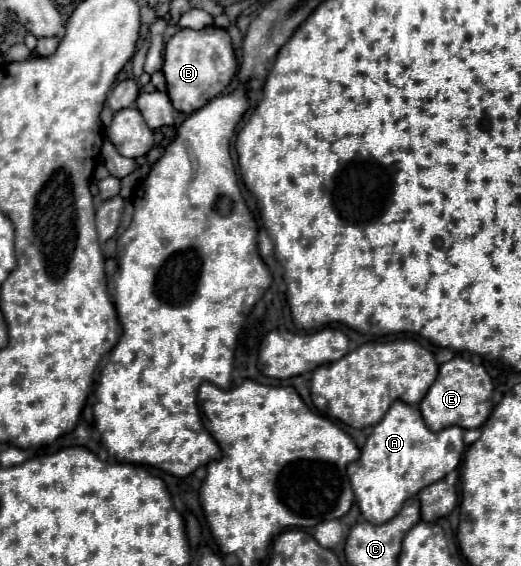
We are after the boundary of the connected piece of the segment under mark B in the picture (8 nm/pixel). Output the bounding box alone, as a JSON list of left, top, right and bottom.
[162,26,236,114]

